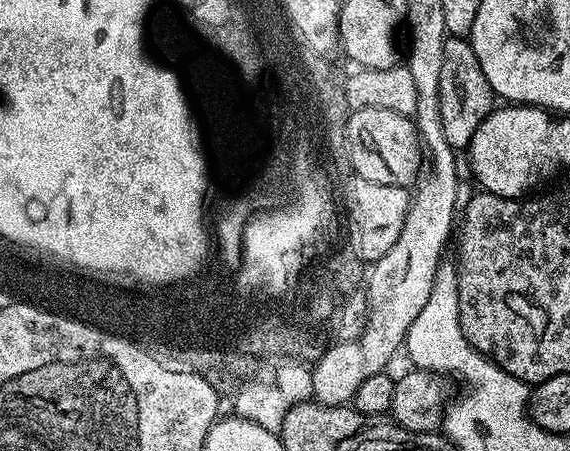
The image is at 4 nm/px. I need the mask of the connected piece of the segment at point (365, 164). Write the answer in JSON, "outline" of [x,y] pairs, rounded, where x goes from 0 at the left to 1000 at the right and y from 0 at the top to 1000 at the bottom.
{"outline":[[[688,242],[635,246],[614,273],[614,313],[621,361],[635,379],[635,392],[663,397],[663,410],[709,417],[718,417],[735,395],[744,337],[721,257],[688,251]]]}

